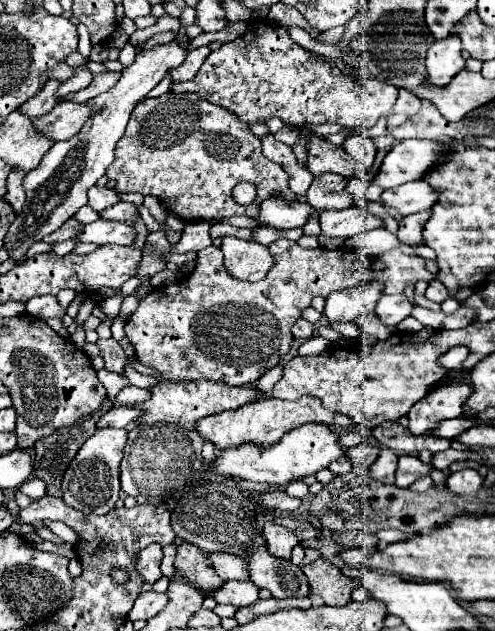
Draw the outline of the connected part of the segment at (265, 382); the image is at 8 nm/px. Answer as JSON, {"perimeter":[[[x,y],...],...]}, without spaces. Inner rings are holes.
{"perimeter":[[[276,366],[276,368],[268,370],[260,380],[256,380],[256,384],[252,384],[252,386],[254,386],[254,390],[258,390],[262,396],[266,396],[266,394],[272,392],[272,386],[276,384],[276,380],[278,380],[280,376],[282,376],[282,368]]]}

